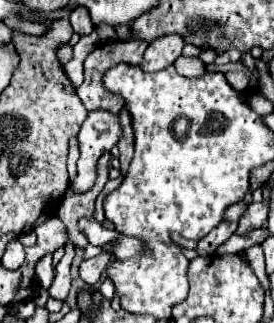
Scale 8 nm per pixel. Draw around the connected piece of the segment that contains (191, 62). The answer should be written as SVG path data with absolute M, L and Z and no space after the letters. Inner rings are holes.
M179 57L175 61L175 69L183 77L201 77L205 73L205 65L197 57Z

